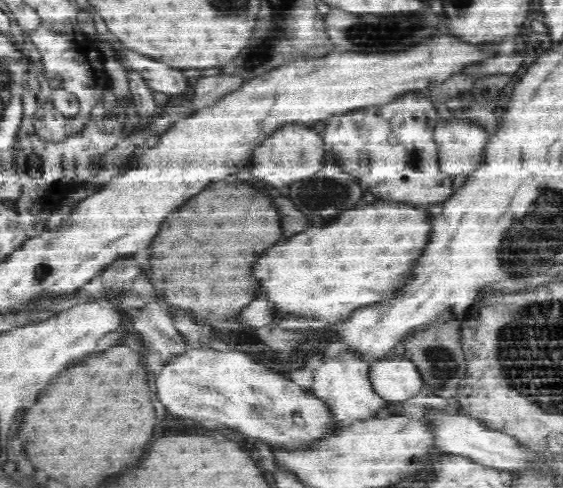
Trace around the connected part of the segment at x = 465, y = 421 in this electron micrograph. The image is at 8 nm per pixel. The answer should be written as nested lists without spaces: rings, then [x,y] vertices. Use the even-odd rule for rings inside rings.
[[[451,413],[450,417],[446,414],[446,416],[442,416],[442,420],[438,420],[438,423],[440,423],[437,426],[438,443],[441,445],[441,450],[445,450],[449,454],[469,458],[472,462],[482,466],[511,472],[519,470],[526,462],[526,451],[518,448],[518,443],[512,437],[492,429],[486,429],[478,421],[470,419],[466,413]]]

